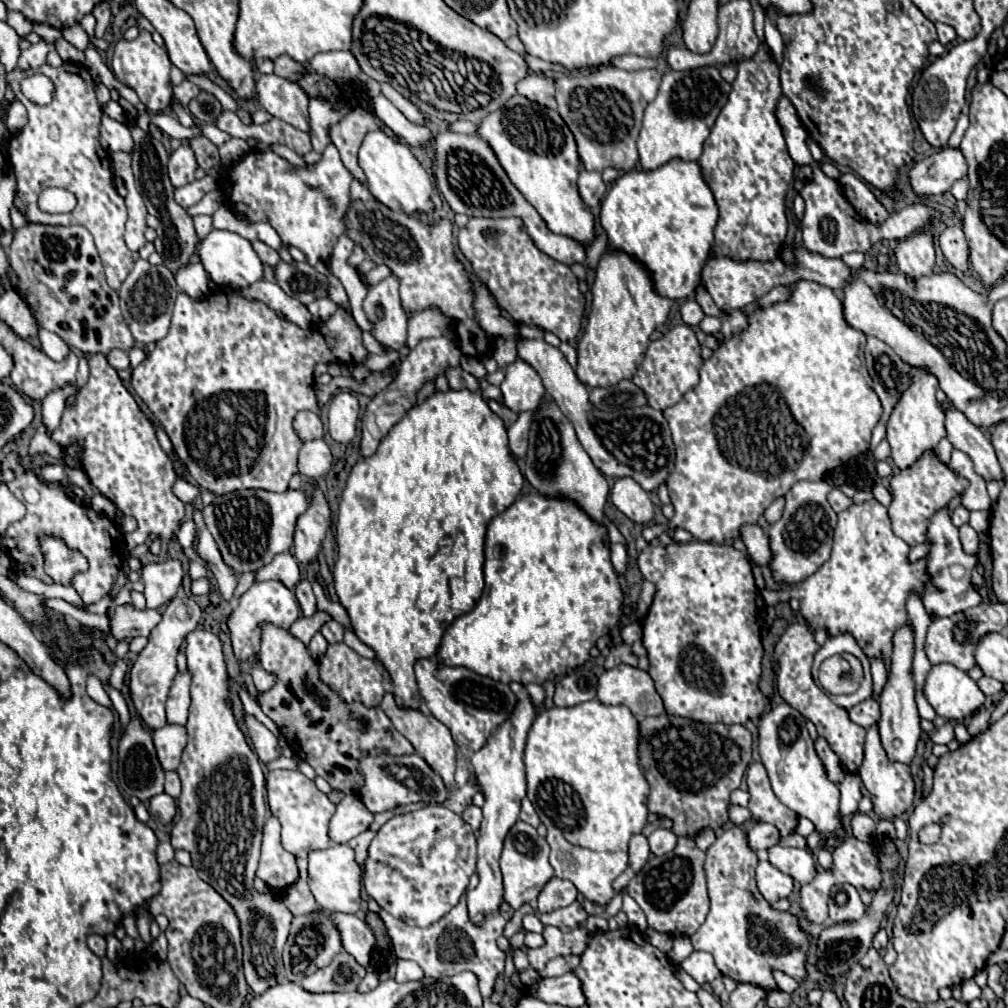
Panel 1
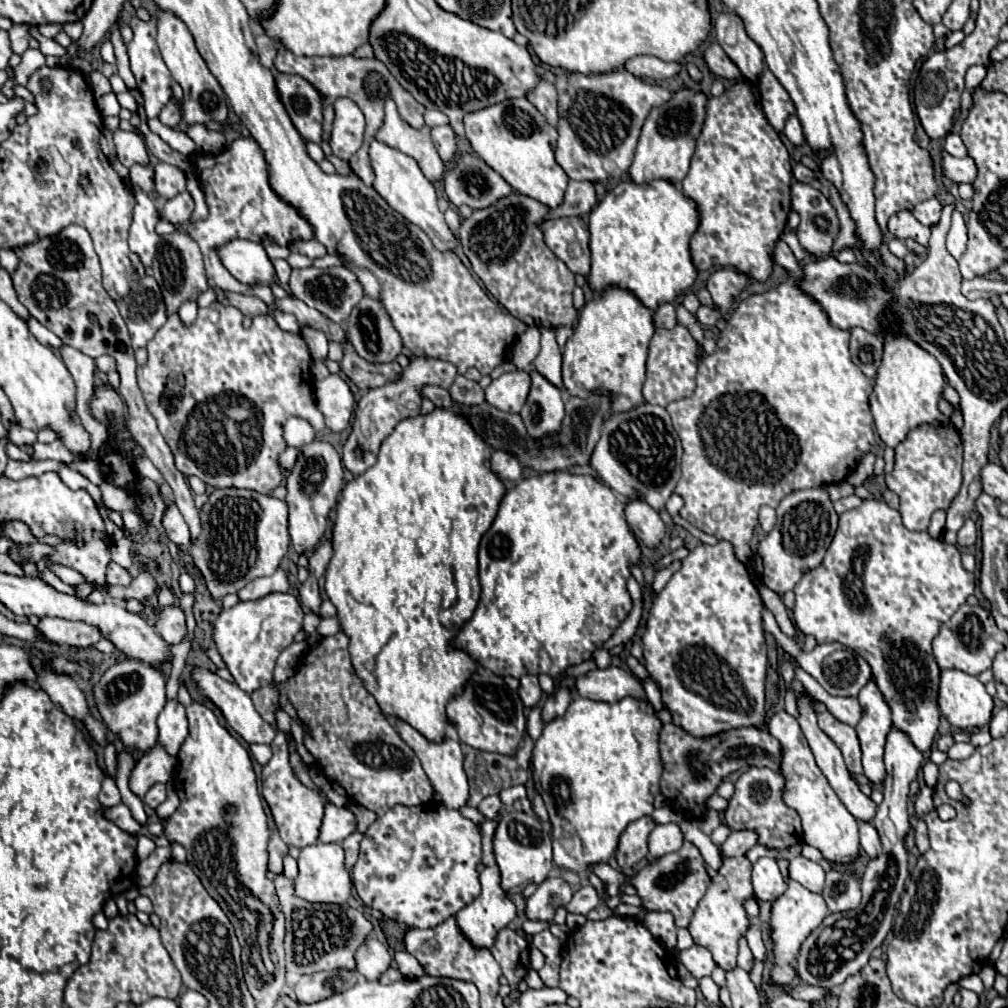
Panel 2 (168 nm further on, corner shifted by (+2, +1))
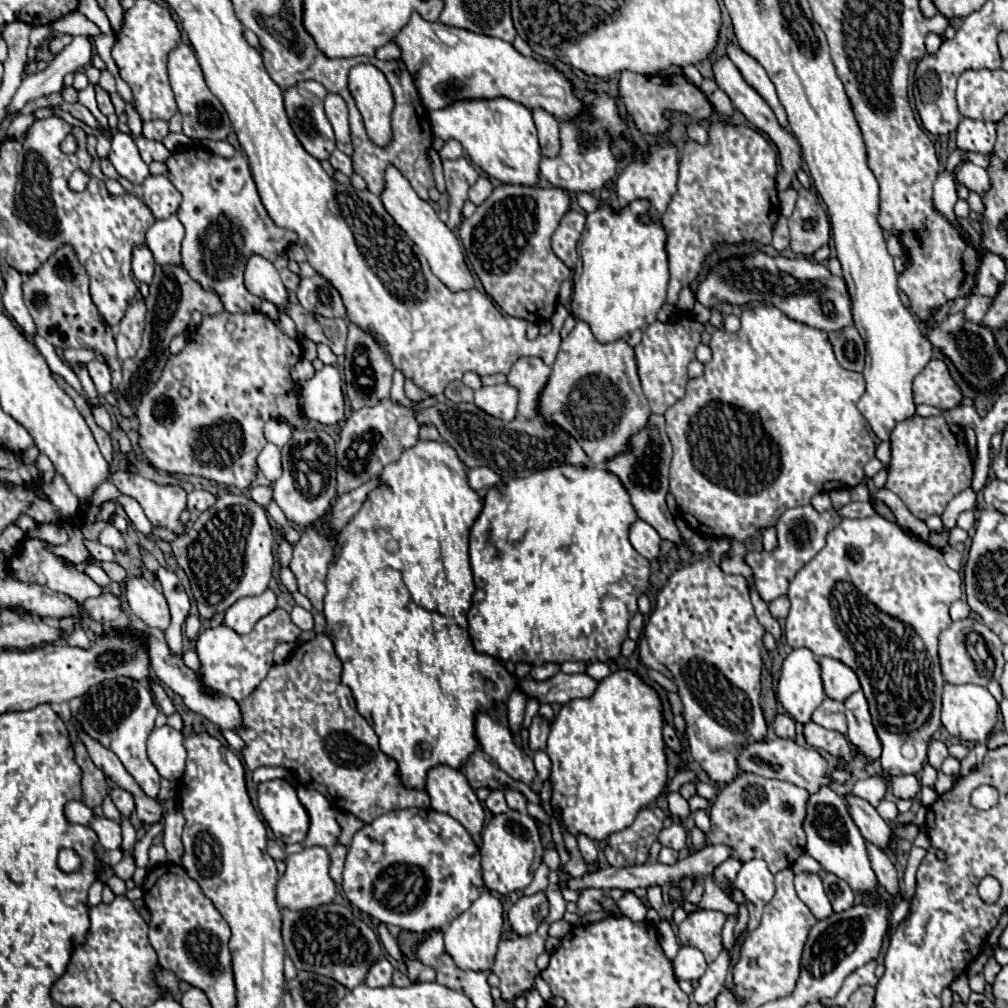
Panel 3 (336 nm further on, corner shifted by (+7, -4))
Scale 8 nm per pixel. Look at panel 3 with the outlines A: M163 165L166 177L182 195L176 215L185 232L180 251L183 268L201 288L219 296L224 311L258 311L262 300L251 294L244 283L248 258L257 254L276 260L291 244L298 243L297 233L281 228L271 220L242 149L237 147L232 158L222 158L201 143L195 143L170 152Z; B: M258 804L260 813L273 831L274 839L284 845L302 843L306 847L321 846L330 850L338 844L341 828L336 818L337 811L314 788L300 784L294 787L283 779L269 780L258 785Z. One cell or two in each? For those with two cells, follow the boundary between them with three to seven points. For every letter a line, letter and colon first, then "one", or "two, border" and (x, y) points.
A: one
B: two, border (295, 786), (298, 800), (308, 815), (308, 828), (303, 843)

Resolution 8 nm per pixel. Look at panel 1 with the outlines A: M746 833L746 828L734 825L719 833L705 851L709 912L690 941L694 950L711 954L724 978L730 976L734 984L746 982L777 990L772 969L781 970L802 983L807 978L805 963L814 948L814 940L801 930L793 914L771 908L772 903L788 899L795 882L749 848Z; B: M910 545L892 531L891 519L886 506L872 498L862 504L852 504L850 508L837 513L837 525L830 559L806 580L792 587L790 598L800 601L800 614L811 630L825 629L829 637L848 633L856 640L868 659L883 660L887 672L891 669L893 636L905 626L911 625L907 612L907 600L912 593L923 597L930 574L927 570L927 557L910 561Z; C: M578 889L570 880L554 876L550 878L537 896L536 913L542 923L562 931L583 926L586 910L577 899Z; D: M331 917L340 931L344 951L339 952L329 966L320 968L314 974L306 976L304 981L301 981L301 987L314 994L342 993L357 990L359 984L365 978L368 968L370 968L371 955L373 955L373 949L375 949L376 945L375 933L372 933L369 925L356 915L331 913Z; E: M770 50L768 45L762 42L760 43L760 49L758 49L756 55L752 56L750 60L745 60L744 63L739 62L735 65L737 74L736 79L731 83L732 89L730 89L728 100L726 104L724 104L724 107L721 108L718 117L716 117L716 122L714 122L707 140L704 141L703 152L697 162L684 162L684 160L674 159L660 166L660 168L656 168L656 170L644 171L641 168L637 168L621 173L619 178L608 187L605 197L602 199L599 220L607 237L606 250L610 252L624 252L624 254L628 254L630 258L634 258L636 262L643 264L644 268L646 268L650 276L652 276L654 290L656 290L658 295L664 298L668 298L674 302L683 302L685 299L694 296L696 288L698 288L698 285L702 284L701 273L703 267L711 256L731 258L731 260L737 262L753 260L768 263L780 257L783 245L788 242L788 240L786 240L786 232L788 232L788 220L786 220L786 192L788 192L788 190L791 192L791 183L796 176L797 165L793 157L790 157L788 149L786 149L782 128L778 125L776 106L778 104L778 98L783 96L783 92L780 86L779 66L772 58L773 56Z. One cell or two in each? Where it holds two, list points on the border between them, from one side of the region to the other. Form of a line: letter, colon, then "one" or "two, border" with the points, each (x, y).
A: two, border (761, 857), (754, 868), (754, 879), (759, 893), (771, 904)
B: one
C: two, border (575, 901), (563, 907), (538, 914)
D: two, border (344, 951), (355, 960), (367, 969)
E: two, border (697, 160), (718, 213), (713, 228), (710, 251), (712, 255)

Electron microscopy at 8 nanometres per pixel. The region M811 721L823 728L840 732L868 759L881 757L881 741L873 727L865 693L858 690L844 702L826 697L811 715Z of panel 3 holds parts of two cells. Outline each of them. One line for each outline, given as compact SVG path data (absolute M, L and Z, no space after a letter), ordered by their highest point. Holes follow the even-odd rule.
M858 690L843 702L848 732L846 737L868 759L875 761L881 757L881 741L873 727L865 693Z
M826 697L815 709L815 712L811 715L811 721L827 730L840 732L840 734L846 735L848 732L843 702L830 700L829 697Z

